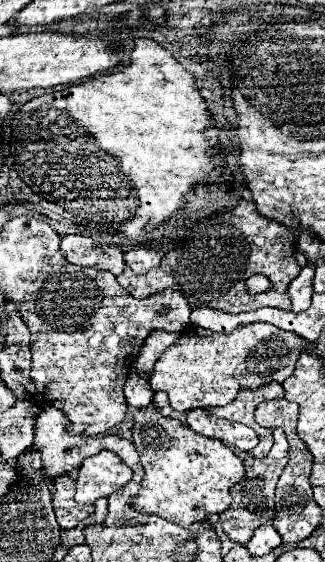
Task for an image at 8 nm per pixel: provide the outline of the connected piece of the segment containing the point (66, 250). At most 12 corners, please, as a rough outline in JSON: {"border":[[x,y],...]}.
{"border":[[66,223],[60,251],[74,263],[120,275],[124,249]]}

